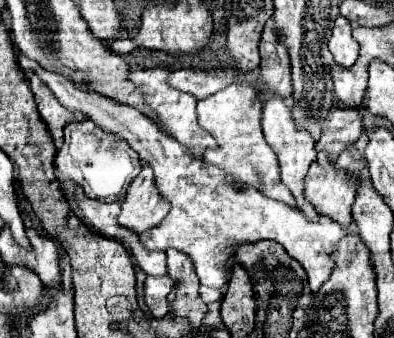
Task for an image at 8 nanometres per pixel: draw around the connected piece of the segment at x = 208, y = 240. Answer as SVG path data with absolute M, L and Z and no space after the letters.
M19 52L17 60L25 72L37 74L67 110L83 112L103 132L115 134L117 138L127 142L139 154L141 164L149 164L153 168L155 186L161 198L169 202L171 208L157 228L151 228L149 232L143 232L139 236L143 248L163 252L175 248L179 252L185 252L195 264L201 284L209 288L221 288L227 282L225 260L229 258L229 248L233 248L233 244L241 244L247 240L277 240L287 250L287 254L305 268L311 292L317 292L319 286L329 278L329 272L333 268L329 252L337 248L337 242L341 240L341 236L349 234L349 230L341 230L339 224L329 220L327 216L321 216L315 222L307 220L301 210L293 210L273 198L267 198L259 190L233 188L233 182L229 180L229 176L225 176L225 172L217 172L217 168L205 168L201 164L201 158L193 160L191 156L185 156L185 148L177 146L173 138L165 136L139 110L107 100L97 92L83 90L67 76L41 68L23 52Z

